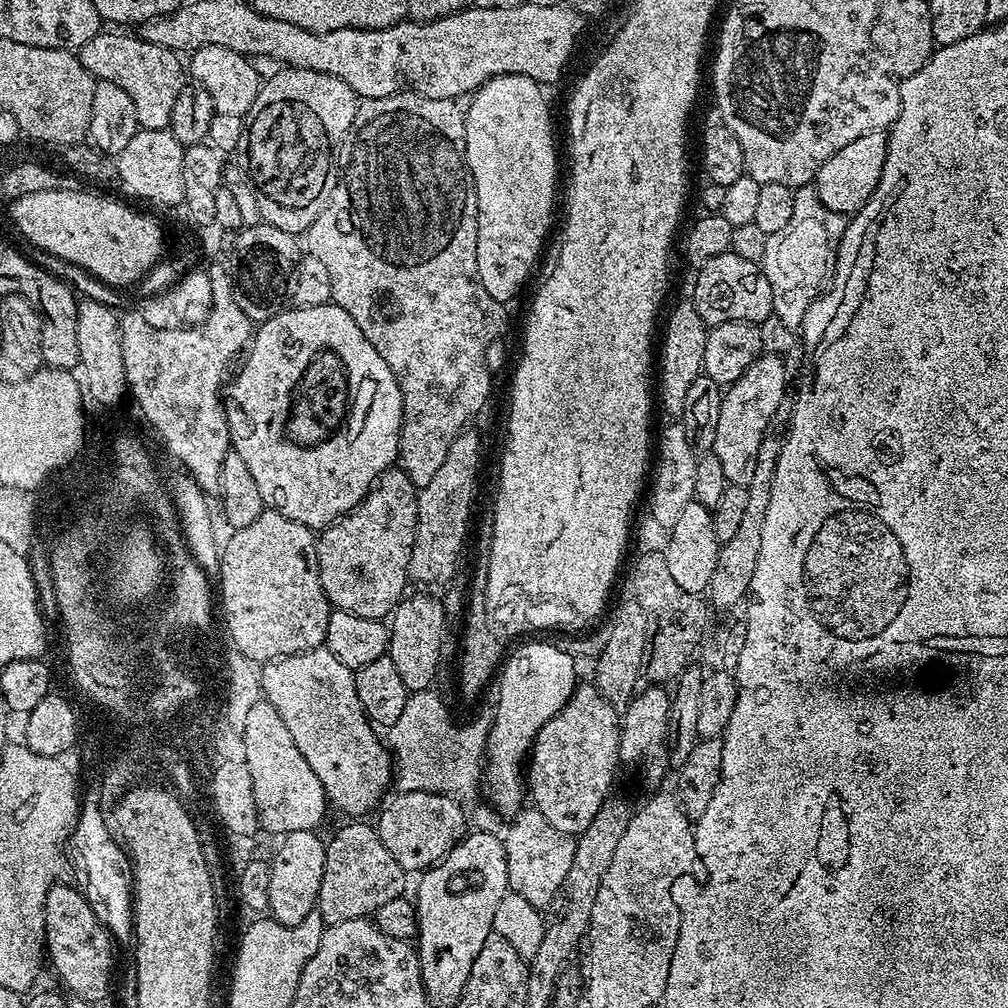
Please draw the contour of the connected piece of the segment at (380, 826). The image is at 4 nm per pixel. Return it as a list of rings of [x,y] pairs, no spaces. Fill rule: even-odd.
[[[400,792],[394,796],[379,809],[375,817],[376,833],[382,846],[386,846],[405,874],[423,873],[440,863],[450,849],[464,839],[466,812],[460,809],[463,808],[461,801],[452,796],[443,796],[441,792]]]

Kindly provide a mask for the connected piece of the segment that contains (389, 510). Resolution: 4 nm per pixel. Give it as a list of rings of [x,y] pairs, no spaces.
[[[393,466],[378,477],[355,510],[319,533],[318,578],[333,609],[358,614],[358,618],[384,620],[400,605],[406,595],[404,587],[410,584],[408,567],[418,518],[417,491],[403,468]]]

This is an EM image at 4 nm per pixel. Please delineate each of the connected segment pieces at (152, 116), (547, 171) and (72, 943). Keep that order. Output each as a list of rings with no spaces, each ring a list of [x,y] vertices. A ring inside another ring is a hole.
[[[102,30],[97,36],[90,38],[90,42],[86,42],[86,46],[82,46],[78,50],[82,66],[86,66],[89,74],[96,77],[97,80],[114,82],[116,86],[122,86],[122,90],[126,90],[126,94],[130,94],[130,98],[134,102],[134,114],[138,114],[140,128],[149,128],[150,130],[168,128],[171,125],[172,115],[174,114],[174,102],[178,102],[178,94],[182,94],[182,90],[186,87],[185,61],[183,64],[176,57],[179,55],[173,49],[166,46],[158,46],[149,40],[142,40],[136,34],[127,36],[124,32],[127,31]]]
[[[493,76],[481,88],[476,89],[471,97],[472,105],[467,105],[466,108],[466,158],[478,202],[478,274],[482,278],[482,286],[486,286],[486,294],[490,294],[490,298],[495,300],[511,302],[523,290],[528,275],[536,268],[536,259],[544,248],[544,239],[547,238],[548,227],[552,224],[552,207],[556,204],[556,140],[552,137],[552,116],[548,113],[548,100],[544,97],[544,92],[541,85],[525,76]]]
[[[57,882],[52,885],[52,888],[46,894],[46,902],[44,903],[44,940],[46,941],[46,956],[52,959],[52,968],[56,971],[56,976],[61,980],[62,983],[65,984],[63,987],[67,989],[69,993],[75,999],[78,1000],[95,1000],[97,1002],[103,1002],[104,999],[108,996],[108,991],[113,991],[114,988],[114,980],[112,984],[112,944],[114,945],[114,937],[112,933],[105,927],[103,919],[98,915],[97,909],[94,907],[94,904],[87,895],[83,891],[71,888],[71,883],[68,882]]]

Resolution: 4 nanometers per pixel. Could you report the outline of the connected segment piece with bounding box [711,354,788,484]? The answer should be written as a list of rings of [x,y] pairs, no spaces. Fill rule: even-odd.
[[[761,354],[732,384],[727,385],[721,398],[718,430],[711,452],[718,458],[729,484],[744,484],[754,475],[754,462],[758,462],[758,450],[762,438],[784,399],[788,388],[788,368],[780,354]]]

